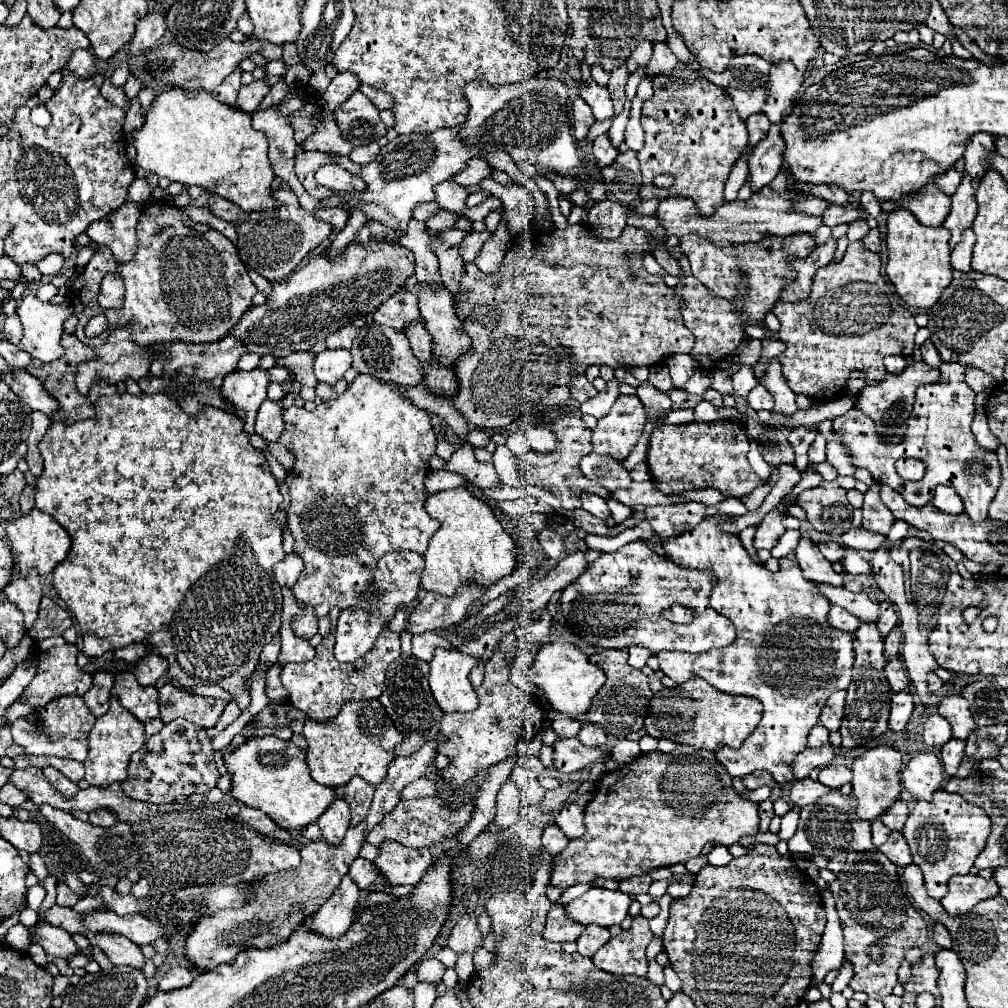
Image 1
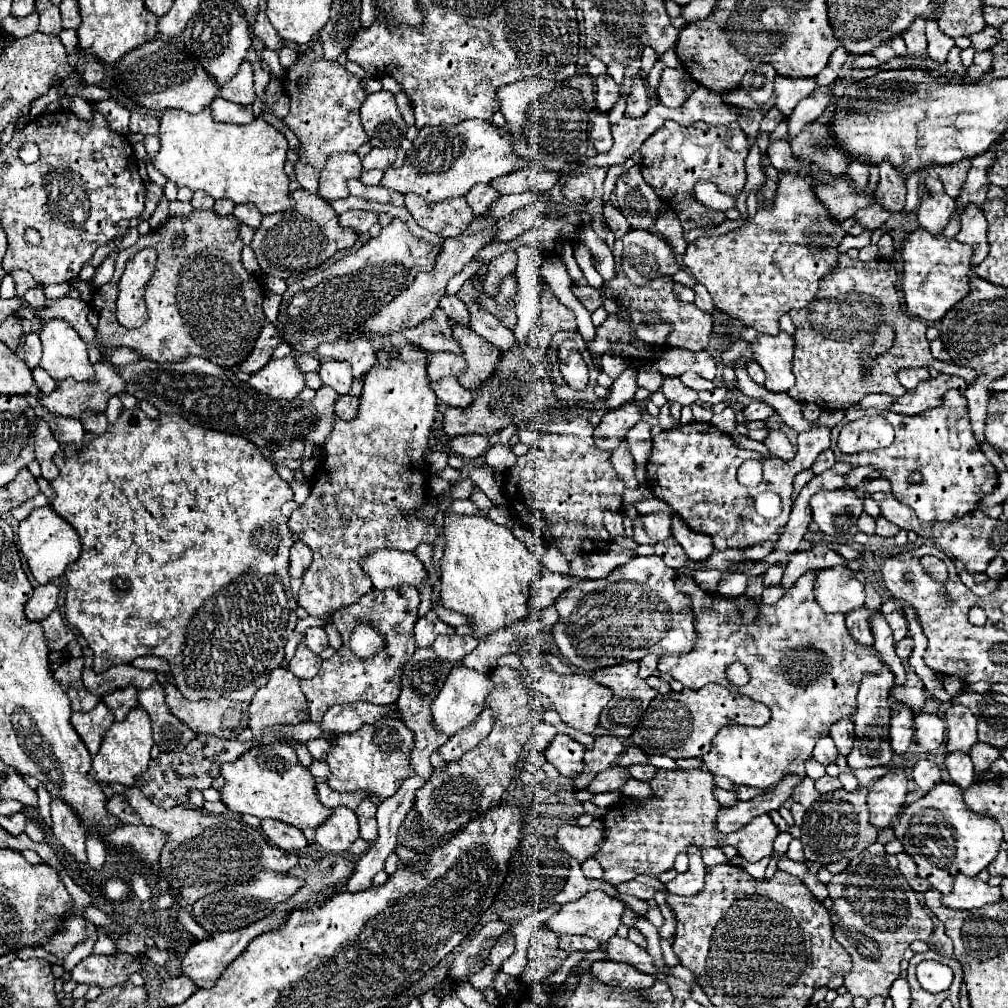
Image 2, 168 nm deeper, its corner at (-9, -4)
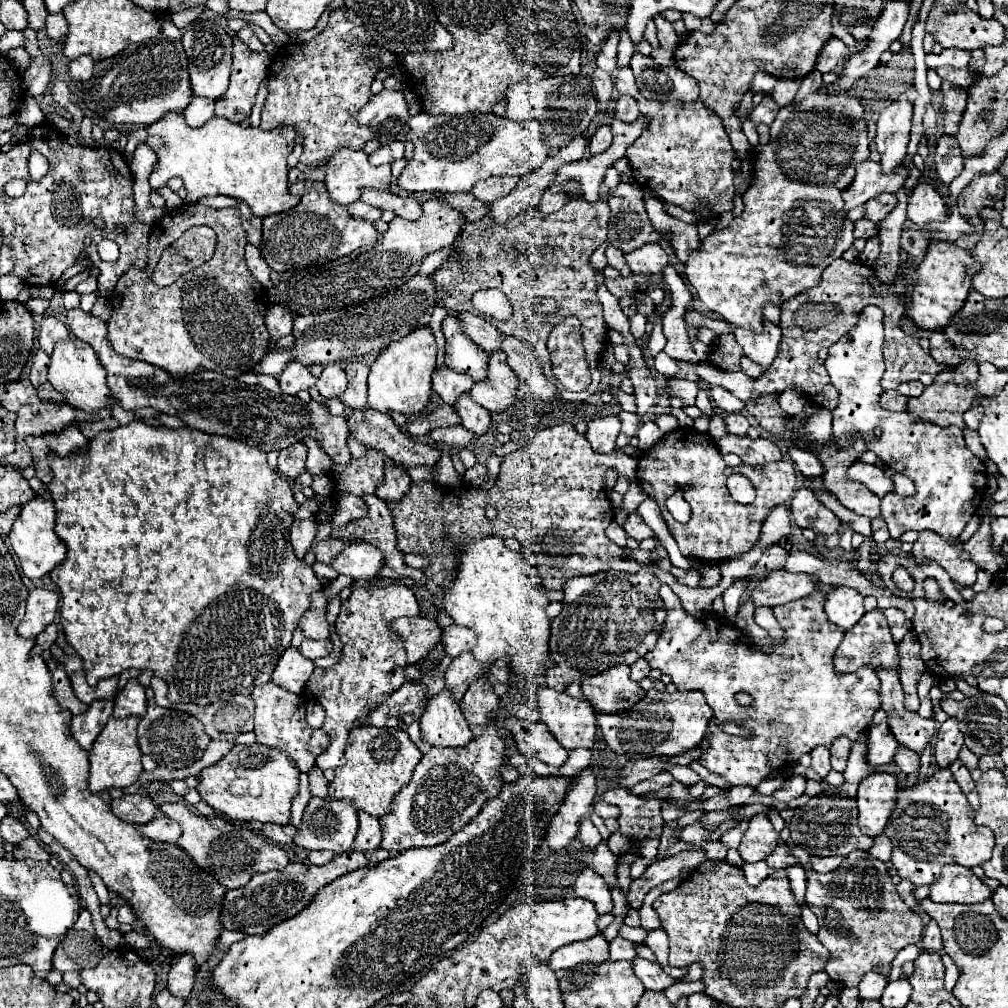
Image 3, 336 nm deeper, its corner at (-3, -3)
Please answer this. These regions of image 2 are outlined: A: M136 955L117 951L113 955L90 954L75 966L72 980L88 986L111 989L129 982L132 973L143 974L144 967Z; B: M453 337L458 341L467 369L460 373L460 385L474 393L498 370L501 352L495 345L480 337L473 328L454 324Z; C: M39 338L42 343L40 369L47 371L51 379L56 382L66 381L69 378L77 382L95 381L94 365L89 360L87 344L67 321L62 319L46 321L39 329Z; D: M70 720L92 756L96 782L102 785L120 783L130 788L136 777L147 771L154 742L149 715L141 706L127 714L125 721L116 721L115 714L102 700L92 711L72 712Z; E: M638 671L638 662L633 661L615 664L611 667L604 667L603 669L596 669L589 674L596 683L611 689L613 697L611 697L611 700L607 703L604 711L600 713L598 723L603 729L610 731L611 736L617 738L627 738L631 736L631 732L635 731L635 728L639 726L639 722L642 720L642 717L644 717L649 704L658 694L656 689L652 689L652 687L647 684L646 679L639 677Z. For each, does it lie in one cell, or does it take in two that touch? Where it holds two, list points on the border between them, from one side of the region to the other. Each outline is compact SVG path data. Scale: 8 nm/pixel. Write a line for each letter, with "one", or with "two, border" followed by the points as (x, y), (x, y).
A: one
B: one
C: one
D: two, border (115, 719), (104, 733), (98, 750), (92, 756)
E: one

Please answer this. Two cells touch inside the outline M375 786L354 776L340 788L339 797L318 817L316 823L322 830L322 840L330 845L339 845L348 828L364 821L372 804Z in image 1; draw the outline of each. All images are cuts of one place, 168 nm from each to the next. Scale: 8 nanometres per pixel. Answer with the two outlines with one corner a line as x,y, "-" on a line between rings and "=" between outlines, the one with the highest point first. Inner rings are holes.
360,776
352,777
346,785
340,788
339,797
344,798
348,805
351,826
358,825
366,818
374,791
375,786
362,780
=
337,797
316,821
322,830
322,840
339,845
351,827
349,808
344,798

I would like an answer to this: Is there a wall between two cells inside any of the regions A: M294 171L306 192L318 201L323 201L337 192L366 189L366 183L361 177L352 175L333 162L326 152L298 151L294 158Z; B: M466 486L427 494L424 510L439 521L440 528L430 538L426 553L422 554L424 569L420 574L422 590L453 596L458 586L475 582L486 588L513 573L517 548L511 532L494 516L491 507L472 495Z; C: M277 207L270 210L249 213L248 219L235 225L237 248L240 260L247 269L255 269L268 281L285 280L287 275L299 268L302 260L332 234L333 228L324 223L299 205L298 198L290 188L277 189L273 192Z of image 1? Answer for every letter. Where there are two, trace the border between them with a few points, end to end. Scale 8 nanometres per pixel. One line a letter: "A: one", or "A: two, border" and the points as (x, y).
A: two, border (331, 161), (322, 164), (315, 171), (313, 179), (318, 184), (336, 192)
B: one
C: one

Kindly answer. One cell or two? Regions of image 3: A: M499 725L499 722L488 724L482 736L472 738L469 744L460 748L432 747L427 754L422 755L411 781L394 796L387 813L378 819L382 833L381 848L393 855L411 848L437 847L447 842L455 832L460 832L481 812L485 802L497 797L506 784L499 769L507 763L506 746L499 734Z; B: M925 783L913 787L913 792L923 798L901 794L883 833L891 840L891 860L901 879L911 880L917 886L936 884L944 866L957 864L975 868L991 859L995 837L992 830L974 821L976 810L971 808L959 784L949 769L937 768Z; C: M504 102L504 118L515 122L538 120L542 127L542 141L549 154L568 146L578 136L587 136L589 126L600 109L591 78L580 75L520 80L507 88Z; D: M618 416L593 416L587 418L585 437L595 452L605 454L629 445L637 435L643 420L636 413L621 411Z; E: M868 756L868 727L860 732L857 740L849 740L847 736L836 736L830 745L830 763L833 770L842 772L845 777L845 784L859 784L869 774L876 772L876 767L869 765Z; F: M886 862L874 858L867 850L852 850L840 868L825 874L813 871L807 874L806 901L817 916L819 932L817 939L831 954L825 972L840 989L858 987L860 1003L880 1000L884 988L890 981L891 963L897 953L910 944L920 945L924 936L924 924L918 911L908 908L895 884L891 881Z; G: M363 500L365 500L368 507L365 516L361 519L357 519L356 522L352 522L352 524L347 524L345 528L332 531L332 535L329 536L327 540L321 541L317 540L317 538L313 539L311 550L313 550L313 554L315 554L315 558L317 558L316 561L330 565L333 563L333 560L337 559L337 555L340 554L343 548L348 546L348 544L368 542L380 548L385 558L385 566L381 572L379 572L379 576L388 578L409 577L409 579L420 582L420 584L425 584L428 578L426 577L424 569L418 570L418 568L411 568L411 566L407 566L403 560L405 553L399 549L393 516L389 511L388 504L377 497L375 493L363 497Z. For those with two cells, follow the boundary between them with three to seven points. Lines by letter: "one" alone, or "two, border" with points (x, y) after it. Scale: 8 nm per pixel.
A: one
B: one
C: one
D: two, border (618, 416), (621, 425), (615, 439), (616, 448)
E: two, border (852, 741), (848, 757), (842, 772)
F: two, border (888, 980), (876, 971), (873, 971), (868, 972), (859, 982), (858, 986)
G: two, border (331, 535), (344, 538), (362, 538), (367, 541)

